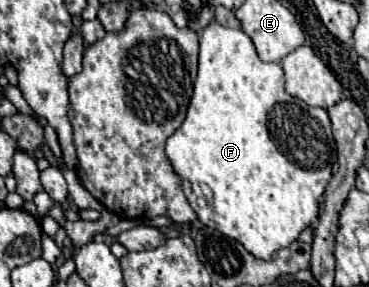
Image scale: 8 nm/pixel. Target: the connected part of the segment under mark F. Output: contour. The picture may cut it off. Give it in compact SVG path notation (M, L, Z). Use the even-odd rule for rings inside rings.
M213 21L211 25L207 25L207 29L201 33L201 49L199 49L199 75L195 79L195 89L193 89L193 97L187 109L187 117L183 121L183 125L167 139L165 143L165 153L171 161L171 165L175 167L175 171L181 175L183 179L183 189L185 189L185 197L191 203L191 207L195 209L199 221L211 229L219 229L219 233L239 241L241 245L245 245L245 249L249 253L253 253L259 259L273 259L273 253L291 245L305 227L309 227L313 223L313 219L317 219L319 215L319 203L323 197L323 191L331 179L331 161L337 159L335 153L335 139L331 133L331 121L325 109L321 107L311 107L305 101L299 101L295 97L291 97L285 87L283 87L283 69L279 63L263 63L257 57L255 45L249 39L247 33L243 33L243 29L231 29L231 27L223 27L217 21ZM277 141L285 141L285 153L279 149Z

